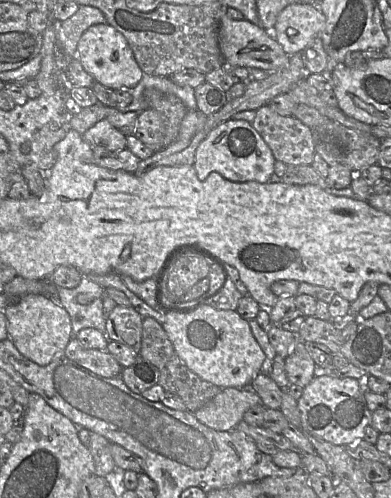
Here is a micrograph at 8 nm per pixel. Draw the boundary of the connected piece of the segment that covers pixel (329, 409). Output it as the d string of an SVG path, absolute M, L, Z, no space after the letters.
M318 372L303 388L297 405L304 429L338 446L347 446L363 440L364 430L371 421L372 411L366 405L364 390L359 380L355 378L334 377Z

